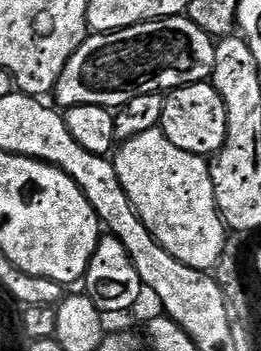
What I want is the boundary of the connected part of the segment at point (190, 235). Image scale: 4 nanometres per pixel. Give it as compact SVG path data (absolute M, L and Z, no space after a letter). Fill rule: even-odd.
M156 127L122 143L116 149L112 161L119 174L119 182L123 182L123 190L127 190L127 198L131 198L133 209L139 214L147 230L151 230L159 246L167 250L167 254L179 258L179 262L198 268L201 272L216 269L221 263L221 255L225 249L227 229L217 209L206 157L179 150L179 146L174 146L171 138L163 135L160 127Z

